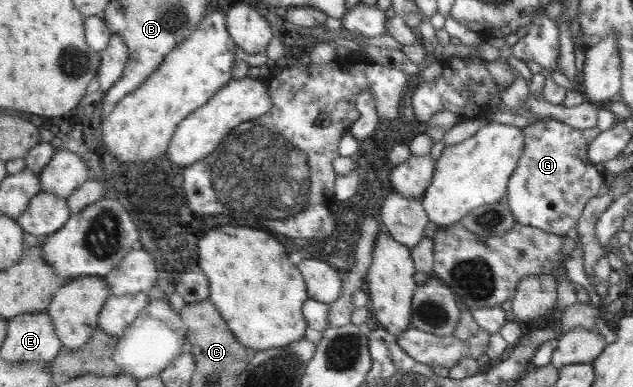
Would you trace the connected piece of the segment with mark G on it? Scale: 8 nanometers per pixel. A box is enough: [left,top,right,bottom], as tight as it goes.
[505,118,608,237]

